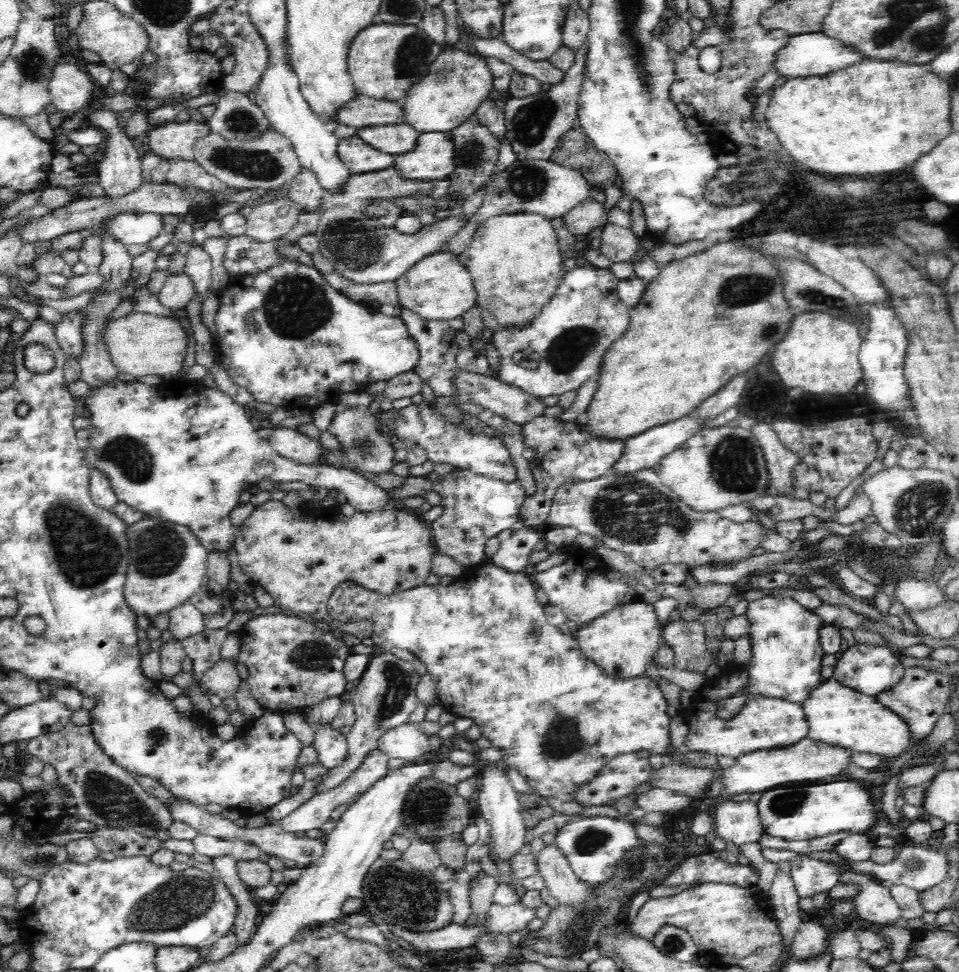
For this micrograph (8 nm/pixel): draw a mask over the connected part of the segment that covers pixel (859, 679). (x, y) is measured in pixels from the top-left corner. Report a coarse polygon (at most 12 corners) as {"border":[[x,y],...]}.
{"border":[[860,643],[839,656],[833,679],[877,696],[900,680],[898,651]]}

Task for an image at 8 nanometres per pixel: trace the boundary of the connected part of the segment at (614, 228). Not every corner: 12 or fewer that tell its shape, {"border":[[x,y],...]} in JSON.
{"border":[[605,222],[599,249],[611,263],[640,256],[631,228]]}

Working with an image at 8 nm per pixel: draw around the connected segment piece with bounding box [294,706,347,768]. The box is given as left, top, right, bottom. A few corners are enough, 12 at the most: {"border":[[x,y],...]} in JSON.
{"border":[[315,706],[294,713],[314,732],[320,764],[332,768],[347,751],[347,734],[328,720],[311,722]]}

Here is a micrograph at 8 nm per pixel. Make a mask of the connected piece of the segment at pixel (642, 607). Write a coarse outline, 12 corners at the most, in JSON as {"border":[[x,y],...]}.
{"border":[[637,600],[572,635],[606,676],[645,674],[662,644]]}

